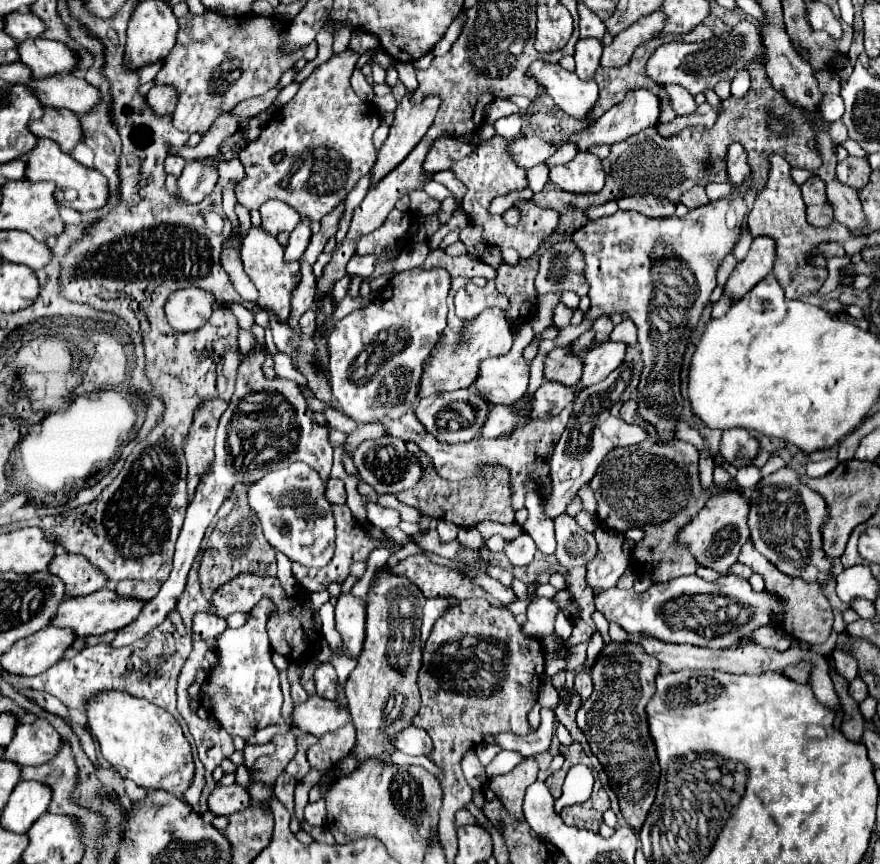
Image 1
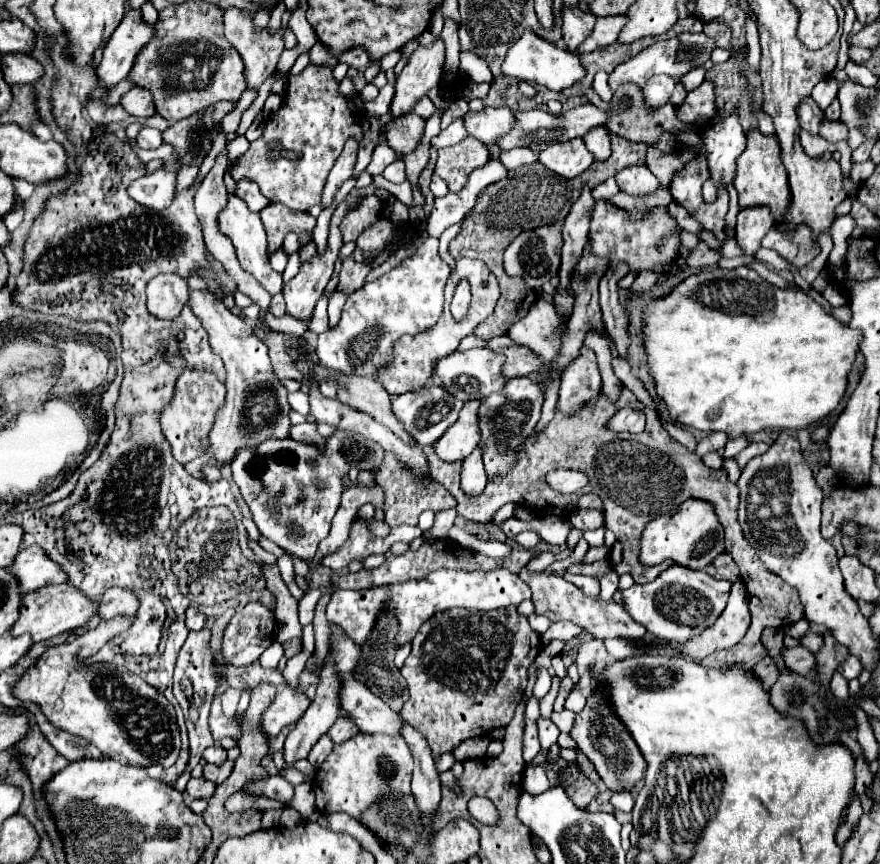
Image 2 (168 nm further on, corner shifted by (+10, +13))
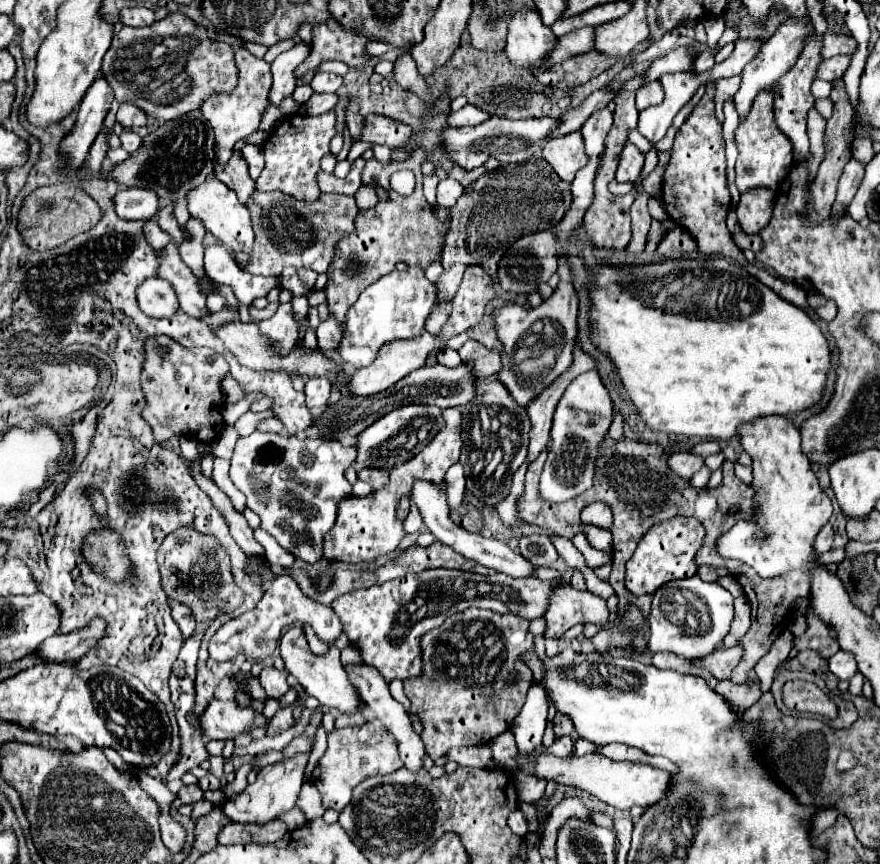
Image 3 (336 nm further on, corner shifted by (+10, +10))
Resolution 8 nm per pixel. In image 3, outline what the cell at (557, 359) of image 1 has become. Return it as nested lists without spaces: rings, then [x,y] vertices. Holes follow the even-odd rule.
[[[468,339],[460,349],[458,349],[462,361],[470,361],[474,365],[476,377],[480,381],[494,379],[498,371],[502,369],[502,359],[498,349],[486,349],[482,343]]]

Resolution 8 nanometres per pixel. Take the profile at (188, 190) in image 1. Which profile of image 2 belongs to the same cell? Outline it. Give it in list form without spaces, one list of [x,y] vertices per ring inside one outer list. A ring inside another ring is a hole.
[[[160,168],[152,174],[134,180],[128,186],[128,196],[146,208],[164,210],[174,200],[174,178],[176,178],[174,170]]]

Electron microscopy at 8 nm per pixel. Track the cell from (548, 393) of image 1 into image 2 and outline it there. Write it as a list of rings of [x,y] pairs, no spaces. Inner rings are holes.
[[[520,376],[510,378],[500,394],[490,394],[486,400],[482,400],[478,418],[480,418],[480,442],[482,448],[482,462],[488,474],[488,480],[496,480],[500,476],[506,476],[518,460],[518,452],[528,436],[532,436],[536,422],[540,420],[540,408],[542,408],[542,392],[538,390],[538,384],[532,378]]]

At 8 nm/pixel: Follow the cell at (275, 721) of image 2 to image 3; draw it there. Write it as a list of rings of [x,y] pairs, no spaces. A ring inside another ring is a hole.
[[[214,699],[204,711],[200,723],[210,739],[226,741],[236,739],[238,735],[254,731],[258,727],[266,727],[270,719],[252,707],[240,707],[236,701]]]

